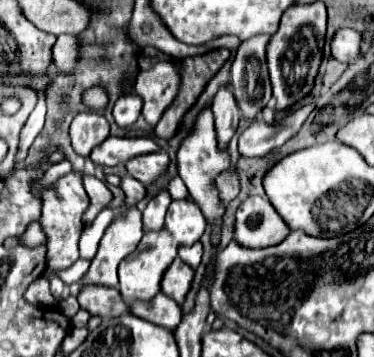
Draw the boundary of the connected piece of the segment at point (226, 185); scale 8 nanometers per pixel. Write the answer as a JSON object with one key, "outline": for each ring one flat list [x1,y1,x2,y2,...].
{"outline":[[232,166,228,172,224,172,224,176,220,176,220,198,228,206,228,202,234,200,238,196,238,192,240,192,238,176,236,176,234,166]]}

